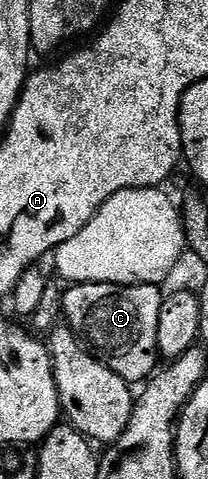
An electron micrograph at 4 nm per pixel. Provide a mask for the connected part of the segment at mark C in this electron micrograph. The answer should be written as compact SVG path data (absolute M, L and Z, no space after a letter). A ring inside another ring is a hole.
M78 282L63 291L62 318L110 372L129 384L143 384L158 370L158 312L162 312L165 299L160 289L151 282L137 282L135 286Z

